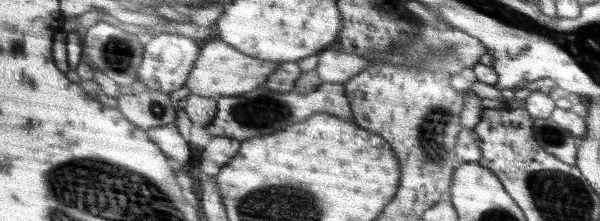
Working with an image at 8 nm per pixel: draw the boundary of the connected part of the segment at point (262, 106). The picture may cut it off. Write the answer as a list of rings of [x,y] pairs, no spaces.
[[[263,83],[255,91],[243,95],[225,96],[217,98],[217,113],[215,119],[205,126],[212,137],[227,137],[243,142],[247,138],[267,136],[273,132],[279,132],[291,124],[301,123],[315,114],[325,113],[335,117],[354,122],[352,109],[348,98],[345,98],[343,83],[322,83],[314,92],[307,95],[296,92],[273,92]]]

